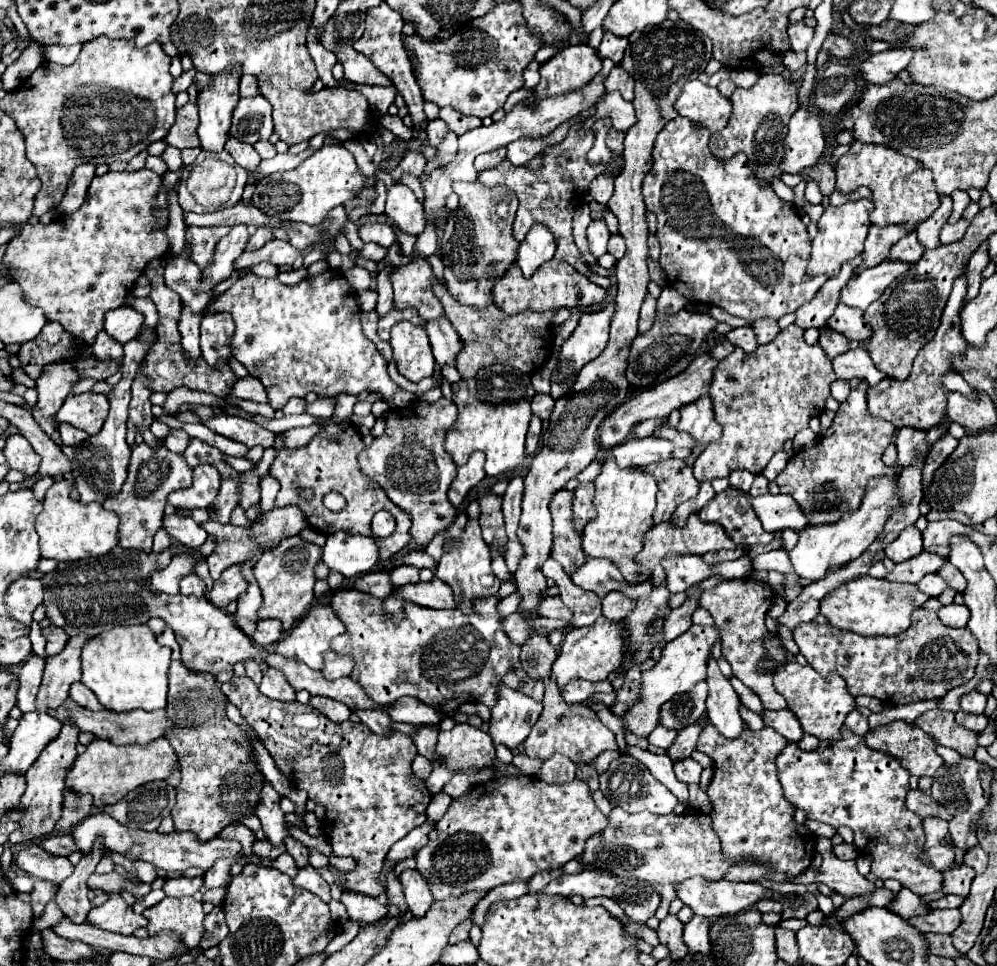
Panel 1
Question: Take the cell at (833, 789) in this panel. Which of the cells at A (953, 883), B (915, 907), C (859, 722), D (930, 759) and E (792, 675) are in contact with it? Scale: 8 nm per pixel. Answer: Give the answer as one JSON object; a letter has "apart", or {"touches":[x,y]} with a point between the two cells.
{"A":{"touches":[942,880]},"B":{"touches":[911,890]},"C":{"touches":[852,732]},"D":{"touches":[887,754]},"E":{"touches":[834,740]}}

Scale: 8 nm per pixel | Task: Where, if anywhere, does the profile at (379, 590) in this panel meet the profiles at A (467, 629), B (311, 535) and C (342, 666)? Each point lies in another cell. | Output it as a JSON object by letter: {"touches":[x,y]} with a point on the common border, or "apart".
{"A":{"touches":[364,592]},"B":"apart","C":"apart"}

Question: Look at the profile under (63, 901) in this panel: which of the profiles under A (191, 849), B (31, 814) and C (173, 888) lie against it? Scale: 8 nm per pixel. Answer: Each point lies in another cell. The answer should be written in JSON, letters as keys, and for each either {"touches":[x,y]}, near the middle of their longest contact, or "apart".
{"A":{"touches":[94,841]},"B":"apart","C":"apart"}

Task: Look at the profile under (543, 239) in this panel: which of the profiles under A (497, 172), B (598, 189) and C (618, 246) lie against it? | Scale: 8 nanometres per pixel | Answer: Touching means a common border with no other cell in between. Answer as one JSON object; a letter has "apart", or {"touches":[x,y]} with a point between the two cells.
{"A":{"touches":[549,230]},"B":"apart","C":"apart"}

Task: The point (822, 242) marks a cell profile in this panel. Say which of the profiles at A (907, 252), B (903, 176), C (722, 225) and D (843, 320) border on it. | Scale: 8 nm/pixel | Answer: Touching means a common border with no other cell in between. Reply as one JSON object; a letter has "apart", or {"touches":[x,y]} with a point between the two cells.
{"A":"apart","B":{"touches":[872,212]},"C":{"touches":[808,264]},"D":"apart"}

